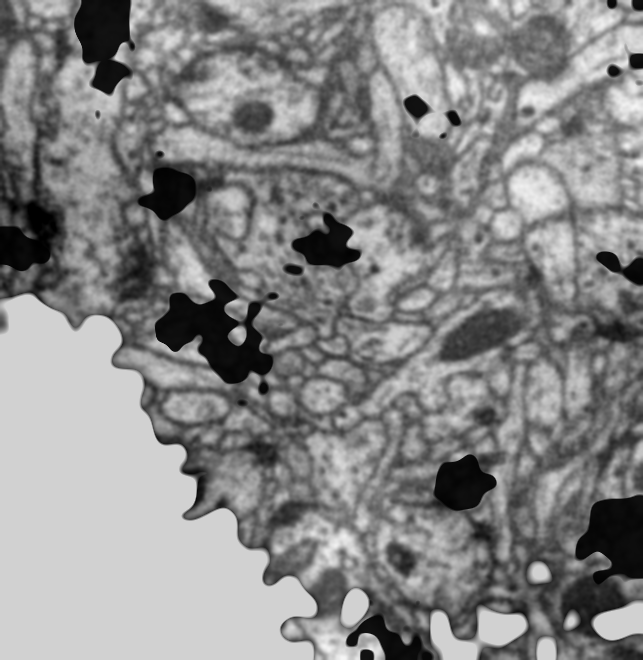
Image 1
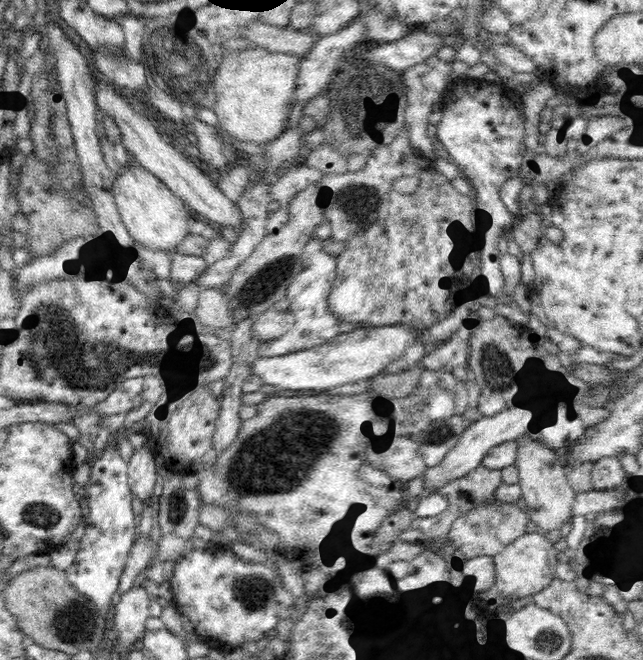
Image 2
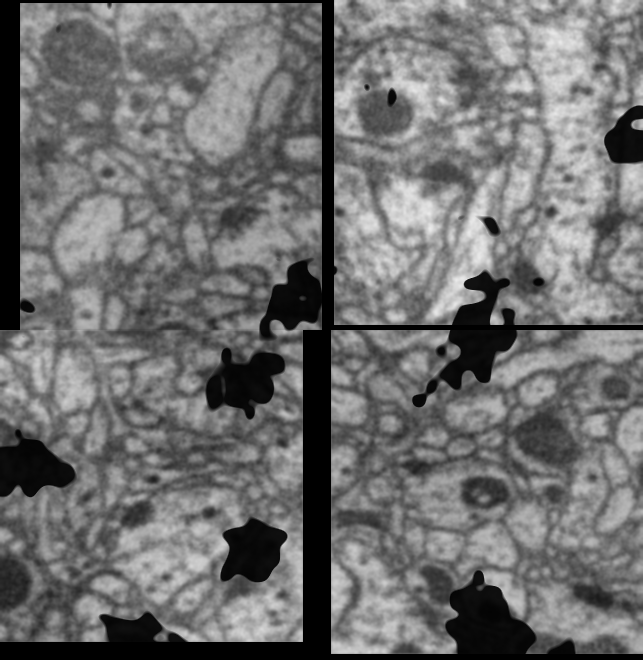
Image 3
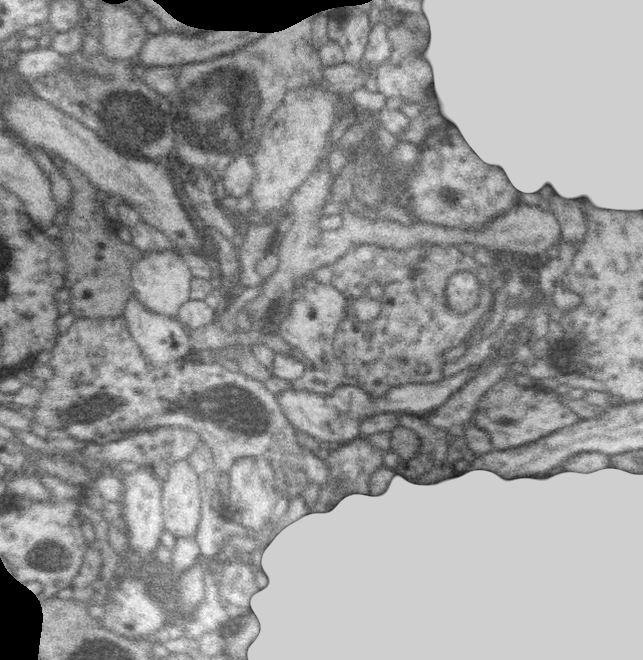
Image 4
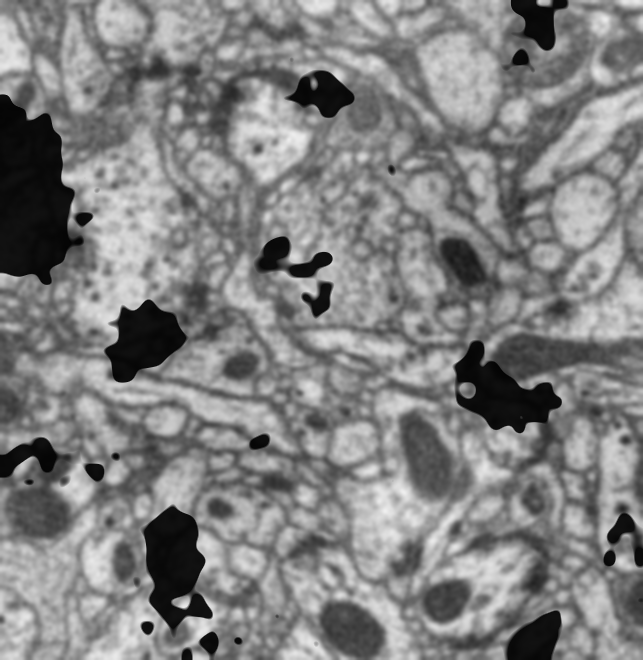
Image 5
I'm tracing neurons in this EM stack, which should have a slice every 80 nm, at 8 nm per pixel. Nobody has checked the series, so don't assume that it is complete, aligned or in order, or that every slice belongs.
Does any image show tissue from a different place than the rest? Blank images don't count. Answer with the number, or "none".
none

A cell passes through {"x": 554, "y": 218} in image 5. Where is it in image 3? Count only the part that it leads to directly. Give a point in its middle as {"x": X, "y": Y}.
{"x": 84, "y": 244}

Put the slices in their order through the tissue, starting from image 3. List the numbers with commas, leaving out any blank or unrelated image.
3, 1, 4, 5, 2

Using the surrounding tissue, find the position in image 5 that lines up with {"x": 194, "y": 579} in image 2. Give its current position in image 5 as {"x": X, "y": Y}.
{"x": 514, "y": 563}

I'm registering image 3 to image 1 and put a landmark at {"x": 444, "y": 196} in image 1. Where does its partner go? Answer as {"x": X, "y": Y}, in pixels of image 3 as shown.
{"x": 198, "y": 192}

